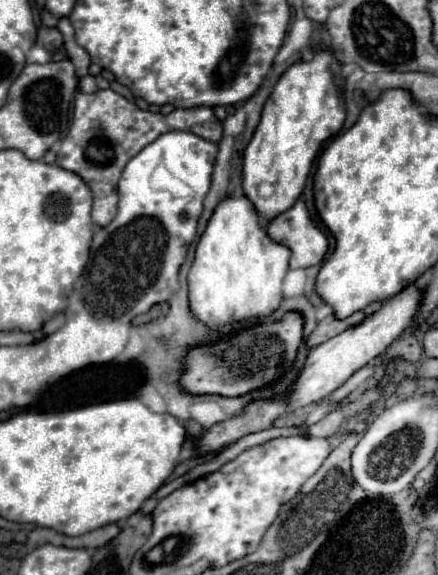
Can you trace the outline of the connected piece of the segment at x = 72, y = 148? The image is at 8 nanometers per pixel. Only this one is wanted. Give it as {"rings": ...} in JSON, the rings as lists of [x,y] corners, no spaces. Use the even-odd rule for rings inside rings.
{"rings":[[[77,90],[75,96],[75,110],[73,110],[73,124],[69,134],[61,142],[61,150],[57,154],[57,166],[79,174],[89,188],[93,190],[93,222],[99,226],[107,226],[111,218],[115,218],[117,210],[117,194],[115,186],[121,178],[125,164],[147,144],[151,144],[157,136],[169,130],[189,130],[205,140],[219,142],[221,138],[221,120],[215,118],[213,110],[207,106],[195,108],[175,108],[171,114],[153,114],[147,110],[137,108],[133,102],[125,100],[113,90],[97,90],[87,94]]]}

